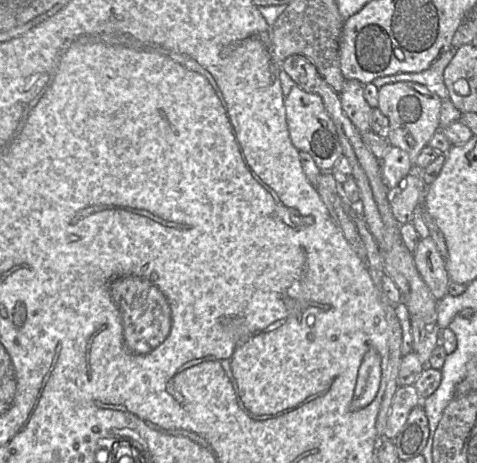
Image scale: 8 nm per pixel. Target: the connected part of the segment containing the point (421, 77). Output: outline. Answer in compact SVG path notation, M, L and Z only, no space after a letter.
M452 47L443 53L426 70L415 73L401 73L401 75L405 75L405 81L416 82L426 86L431 92L436 93L441 100L448 99L449 93L444 83L443 73L448 63L454 57L456 49Z

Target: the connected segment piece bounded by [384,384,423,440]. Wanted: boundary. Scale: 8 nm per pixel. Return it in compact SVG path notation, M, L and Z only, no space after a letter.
M414 384L397 388L384 430L384 439L395 439L406 423L411 410L416 406L422 406L422 400Z

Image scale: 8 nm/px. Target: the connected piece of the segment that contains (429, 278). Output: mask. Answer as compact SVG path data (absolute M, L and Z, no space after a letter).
M430 236L420 239L412 254L420 276L435 299L441 300L448 294L450 278L446 270L446 260L439 253L435 242Z

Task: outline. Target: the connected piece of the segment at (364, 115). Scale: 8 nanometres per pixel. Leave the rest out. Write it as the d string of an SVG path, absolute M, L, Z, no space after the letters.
M345 79L339 93L342 108L359 132L371 130L371 107L364 98L364 85L355 79Z

